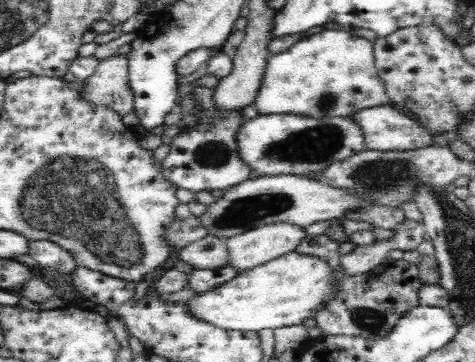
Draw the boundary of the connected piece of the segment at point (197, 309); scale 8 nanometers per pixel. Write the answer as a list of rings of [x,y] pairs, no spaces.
[[[293,250],[265,264],[243,270],[235,278],[218,284],[207,292],[197,293],[194,298],[186,302],[186,306],[188,306],[188,312],[195,318],[204,320],[205,323],[222,330],[258,332],[258,330],[273,330],[283,326],[303,326],[303,320],[314,318],[316,310],[331,298],[334,292],[333,282],[334,286],[339,286],[343,276],[343,265],[337,263],[335,268],[331,268],[320,258],[299,254]]]

